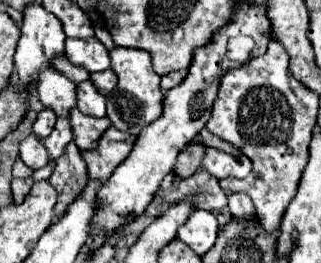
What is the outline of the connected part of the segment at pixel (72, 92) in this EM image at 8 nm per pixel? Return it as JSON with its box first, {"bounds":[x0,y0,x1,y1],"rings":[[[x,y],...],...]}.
{"bounds":[36,69,76,117],"rings":[[[44,69],[36,83],[40,101],[44,107],[54,109],[58,117],[66,117],[72,107],[76,107],[76,83],[56,69]]]}

